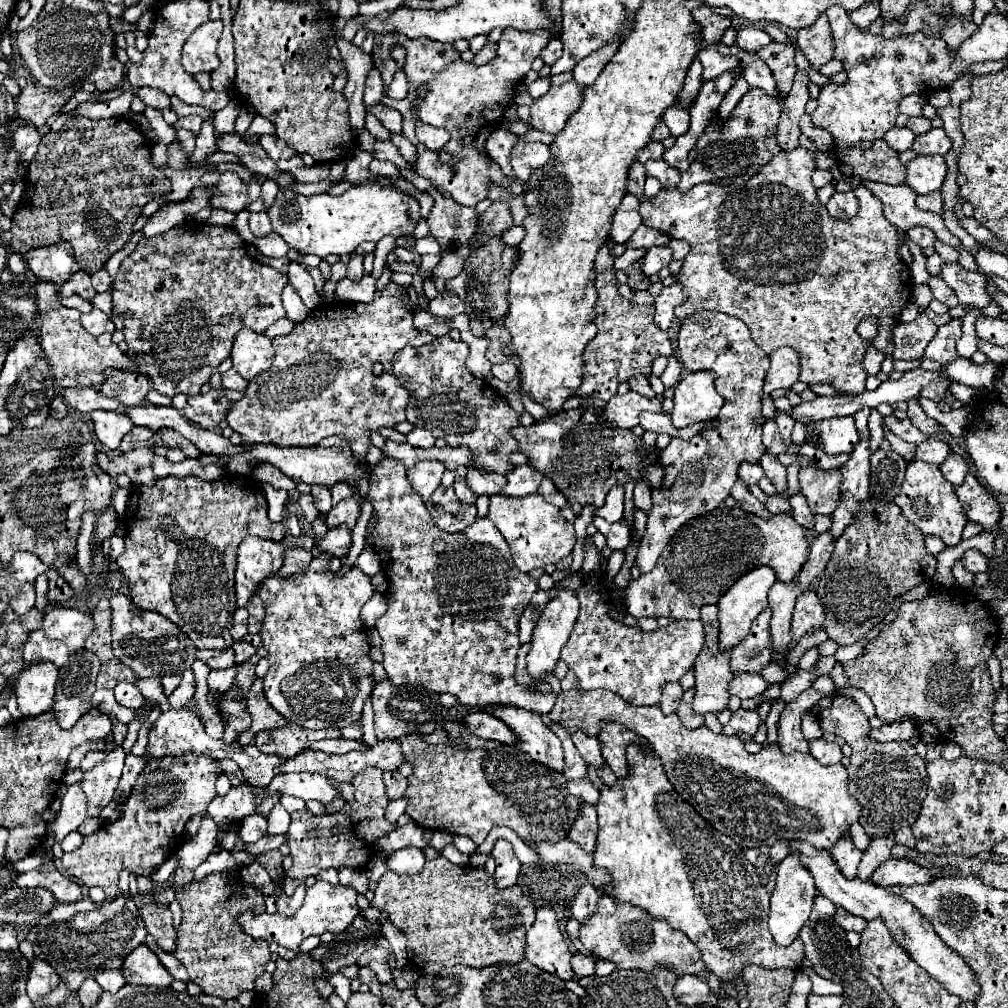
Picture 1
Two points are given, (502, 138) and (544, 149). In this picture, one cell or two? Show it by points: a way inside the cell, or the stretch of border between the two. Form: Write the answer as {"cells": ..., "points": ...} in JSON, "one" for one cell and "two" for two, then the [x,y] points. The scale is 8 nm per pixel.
{"cells":"two","points":[[519,141],[519,144],[512,150],[510,156],[510,164],[512,170],[514,171],[514,174],[516,174],[516,176],[520,180],[525,181]]}

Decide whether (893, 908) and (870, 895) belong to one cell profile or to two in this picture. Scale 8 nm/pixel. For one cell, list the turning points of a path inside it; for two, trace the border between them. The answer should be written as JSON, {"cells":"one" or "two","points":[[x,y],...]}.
{"cells":"one","points":[[882,902]]}

